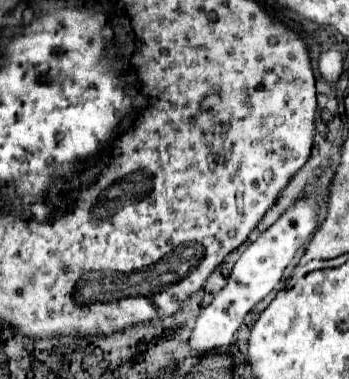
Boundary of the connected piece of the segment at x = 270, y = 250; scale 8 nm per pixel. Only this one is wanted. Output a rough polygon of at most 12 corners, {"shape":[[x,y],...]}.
{"shape":[[316,196],[296,200],[238,258],[202,308],[188,346],[232,344],[316,228]]}

